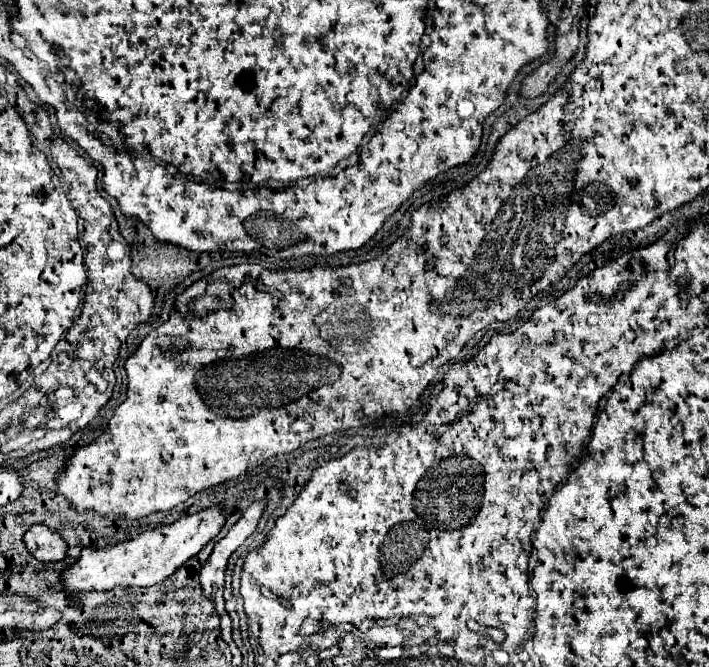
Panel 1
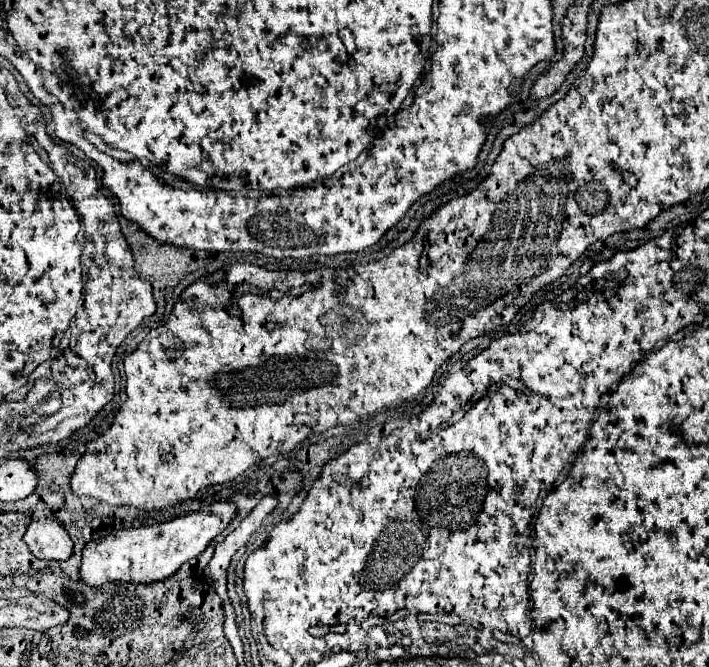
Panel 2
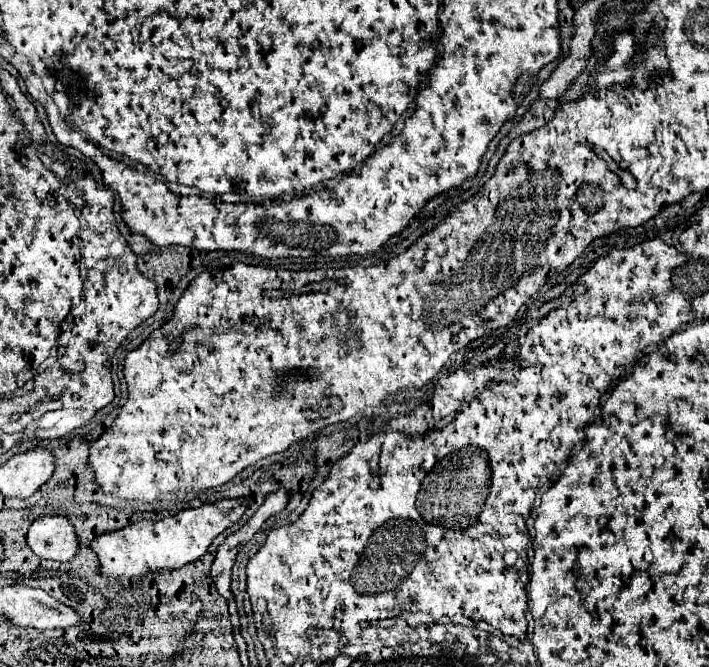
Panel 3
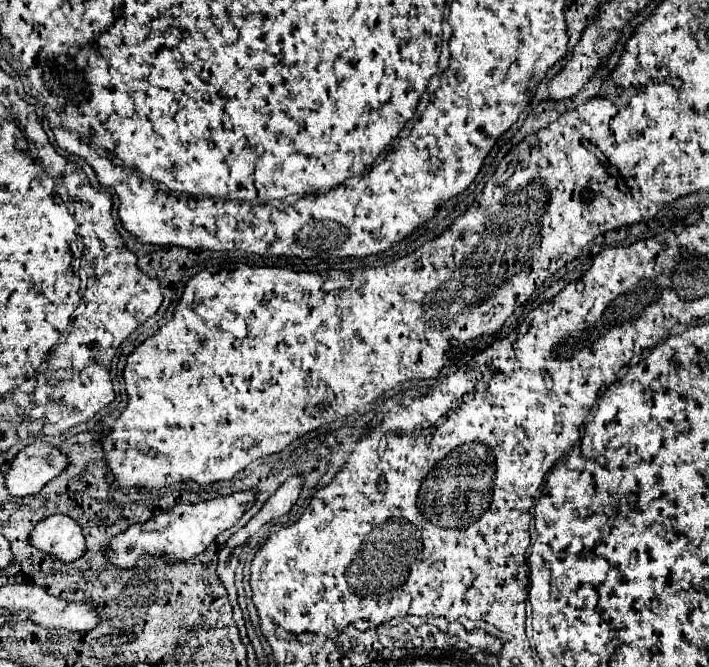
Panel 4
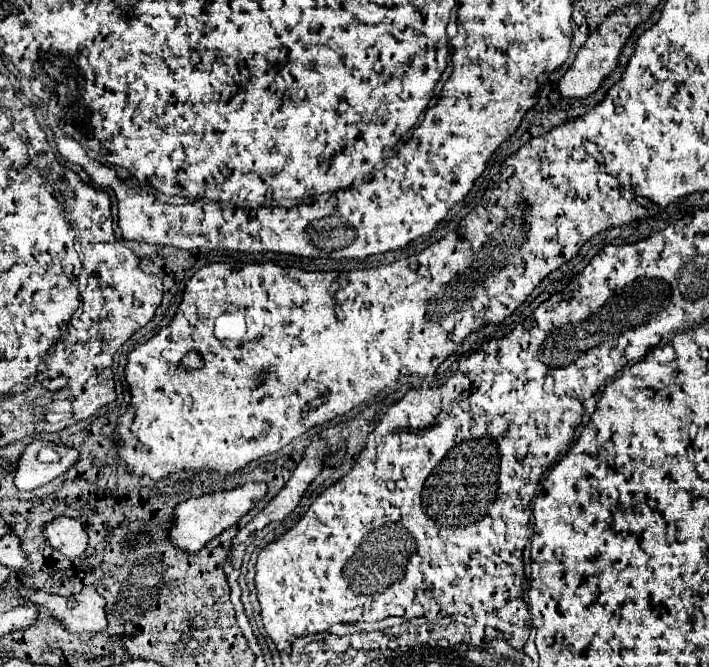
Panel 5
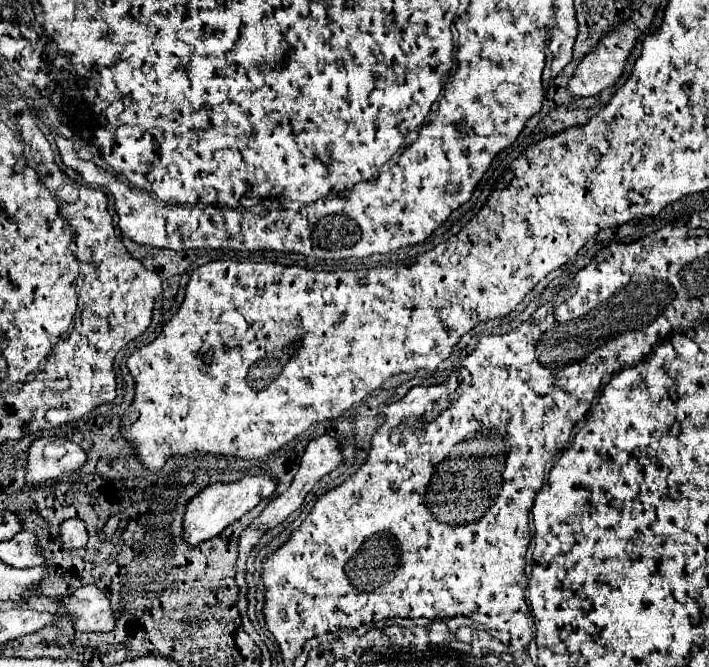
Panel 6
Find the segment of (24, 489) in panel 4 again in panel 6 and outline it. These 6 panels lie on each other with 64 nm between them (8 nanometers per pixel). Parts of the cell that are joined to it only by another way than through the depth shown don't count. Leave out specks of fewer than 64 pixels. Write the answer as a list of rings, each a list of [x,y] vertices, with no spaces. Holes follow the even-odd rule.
[[[36,438],[28,450],[24,482],[28,486],[44,484],[46,480],[78,470],[84,462],[86,452],[78,444],[64,438]]]

